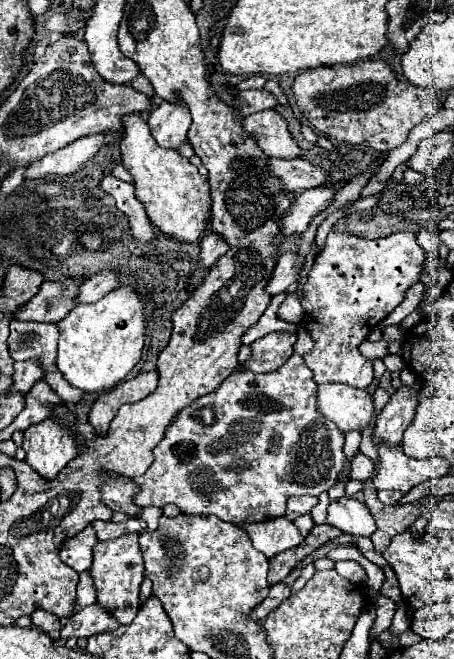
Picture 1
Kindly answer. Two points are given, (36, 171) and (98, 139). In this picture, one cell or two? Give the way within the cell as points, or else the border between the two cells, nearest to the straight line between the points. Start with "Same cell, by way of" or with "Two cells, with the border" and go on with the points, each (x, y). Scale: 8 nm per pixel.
Same cell, by way of (67, 163)

